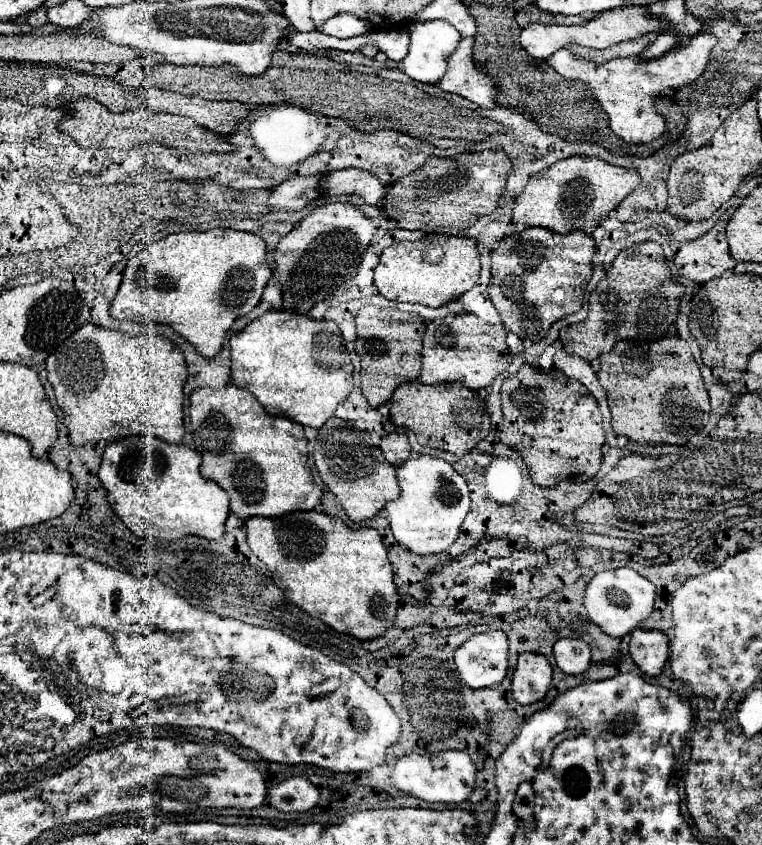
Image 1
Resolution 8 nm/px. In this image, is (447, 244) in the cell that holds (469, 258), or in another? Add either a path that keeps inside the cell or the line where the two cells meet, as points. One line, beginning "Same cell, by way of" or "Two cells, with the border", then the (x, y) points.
Same cell, by way of (457, 255)

